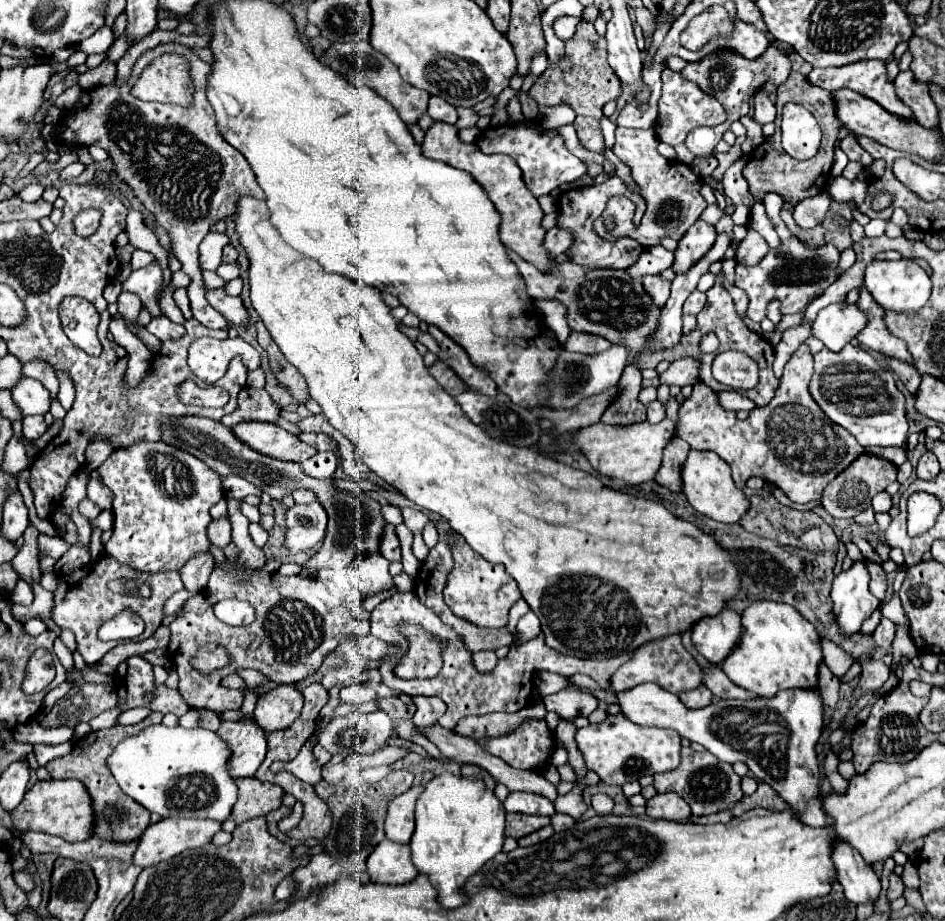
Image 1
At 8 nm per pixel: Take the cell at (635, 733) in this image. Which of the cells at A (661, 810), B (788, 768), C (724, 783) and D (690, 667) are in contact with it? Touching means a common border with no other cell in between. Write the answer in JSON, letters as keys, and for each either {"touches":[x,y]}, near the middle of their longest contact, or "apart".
{"A":"apart","B":{"touches":[650,726]},"C":{"touches":[675,767]},"D":"apart"}

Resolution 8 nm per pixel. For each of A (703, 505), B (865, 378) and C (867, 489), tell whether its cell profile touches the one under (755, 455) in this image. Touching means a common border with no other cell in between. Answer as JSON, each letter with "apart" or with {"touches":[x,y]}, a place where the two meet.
{"A":{"touches":[724,461]},"B":{"touches":[825,413]},"C":{"touches":[838,474]}}

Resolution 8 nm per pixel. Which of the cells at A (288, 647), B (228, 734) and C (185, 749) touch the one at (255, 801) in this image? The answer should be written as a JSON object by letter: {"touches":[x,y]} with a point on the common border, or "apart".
{"A":"apart","B":{"touches":[242,777]},"C":{"touches":[237,797]}}

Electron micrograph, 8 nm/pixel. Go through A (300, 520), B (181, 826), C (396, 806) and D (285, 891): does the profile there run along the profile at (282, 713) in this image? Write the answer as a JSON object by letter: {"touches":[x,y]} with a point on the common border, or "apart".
{"A":"apart","B":"apart","C":"apart","D":"apart"}

